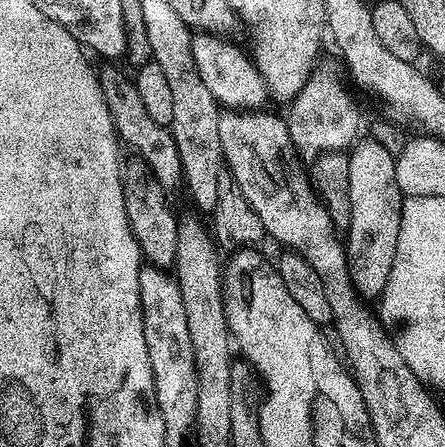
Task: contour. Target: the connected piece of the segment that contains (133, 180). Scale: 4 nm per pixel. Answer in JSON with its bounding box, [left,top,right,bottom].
[123,158,178,266]

